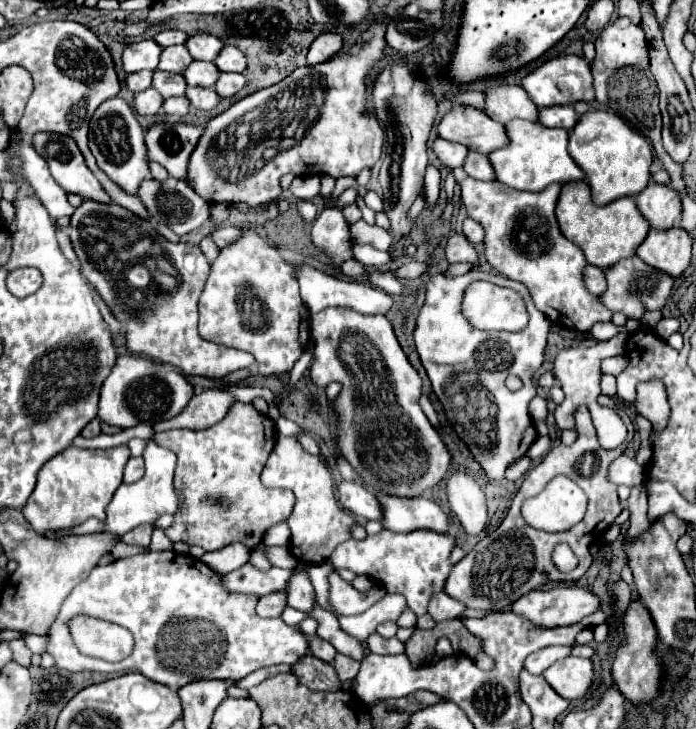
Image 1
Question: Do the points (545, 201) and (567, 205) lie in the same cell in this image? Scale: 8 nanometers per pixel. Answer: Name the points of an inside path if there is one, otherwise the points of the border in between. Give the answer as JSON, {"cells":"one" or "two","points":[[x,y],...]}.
{"cells":"two","points":[[562,184],[555,207],[555,217],[561,233],[571,243],[578,245],[579,249],[583,250],[588,264]]}

